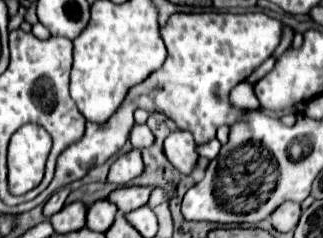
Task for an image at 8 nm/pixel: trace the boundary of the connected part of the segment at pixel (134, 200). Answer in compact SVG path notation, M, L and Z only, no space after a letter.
M124 186L112 190L108 194L108 200L114 202L120 212L130 212L148 202L148 192L150 192L148 186Z

